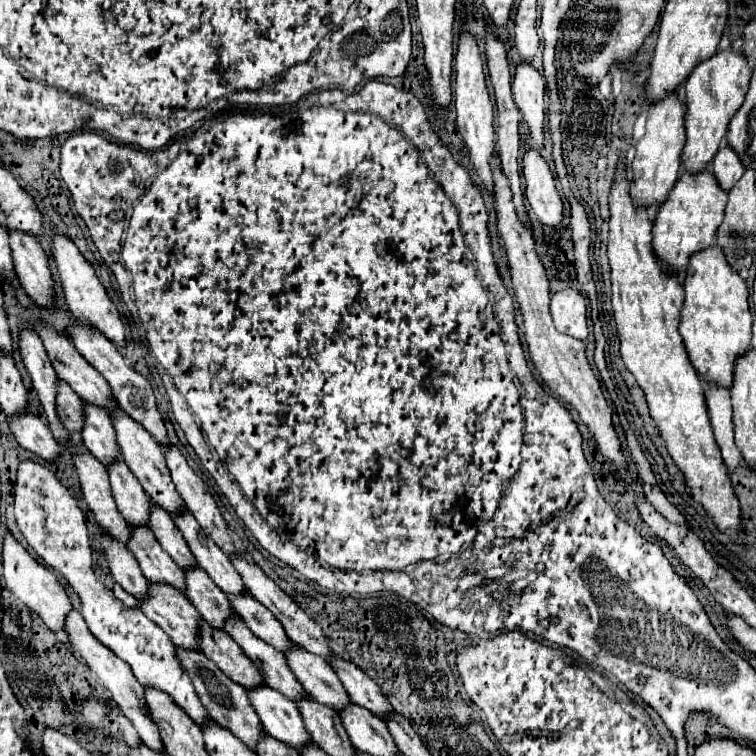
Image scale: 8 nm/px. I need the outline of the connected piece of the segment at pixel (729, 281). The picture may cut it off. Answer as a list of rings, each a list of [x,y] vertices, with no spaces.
[[[716,244],[692,254],[688,266],[684,280],[686,298],[680,314],[680,334],[684,338],[686,352],[694,368],[704,374],[708,382],[730,388],[734,358],[750,348],[752,314],[748,304],[748,286],[738,272],[730,270],[726,254],[722,254]]]

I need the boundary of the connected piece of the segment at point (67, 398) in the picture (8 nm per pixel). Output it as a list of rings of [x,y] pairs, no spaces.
[[[58,380],[56,410],[58,410],[58,418],[60,418],[62,426],[68,432],[80,432],[80,428],[82,428],[82,400],[62,380]]]

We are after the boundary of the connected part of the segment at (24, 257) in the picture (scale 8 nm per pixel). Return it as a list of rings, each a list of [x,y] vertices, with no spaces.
[[[16,230],[10,232],[10,250],[16,274],[20,278],[22,288],[28,296],[40,306],[50,306],[54,298],[54,282],[48,268],[48,258],[40,248],[38,240],[30,234],[20,234]]]

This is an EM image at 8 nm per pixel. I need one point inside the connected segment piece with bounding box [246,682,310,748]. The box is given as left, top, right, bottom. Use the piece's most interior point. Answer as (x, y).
(280, 717)

